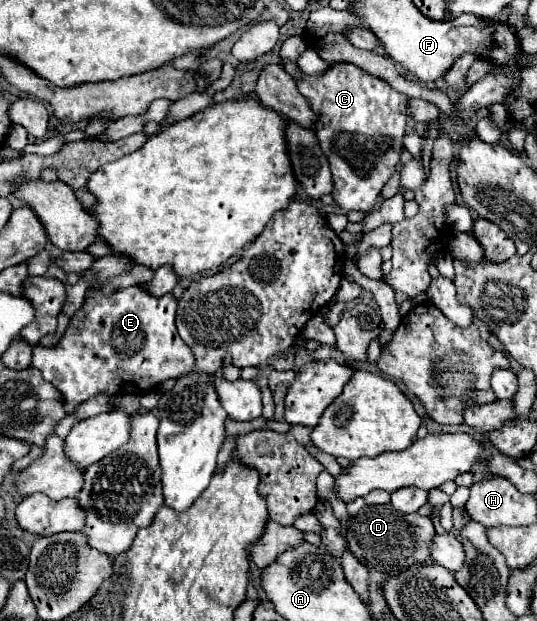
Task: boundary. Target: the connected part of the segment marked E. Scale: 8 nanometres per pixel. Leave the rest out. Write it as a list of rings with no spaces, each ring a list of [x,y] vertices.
[[[129,286],[125,290],[117,290],[111,296],[103,296],[97,288],[91,288],[81,310],[77,310],[75,316],[71,318],[69,328],[65,330],[59,344],[53,348],[35,346],[31,364],[41,372],[41,376],[47,382],[51,382],[63,394],[67,414],[75,414],[79,404],[99,394],[115,396],[123,384],[121,372],[129,374],[131,384],[137,390],[141,390],[141,394],[155,390],[163,380],[181,378],[183,374],[189,374],[195,364],[189,346],[179,338],[175,330],[175,310],[177,310],[177,300],[171,294],[155,298],[147,294],[141,286]]]

